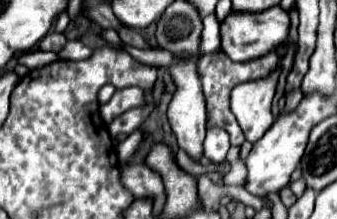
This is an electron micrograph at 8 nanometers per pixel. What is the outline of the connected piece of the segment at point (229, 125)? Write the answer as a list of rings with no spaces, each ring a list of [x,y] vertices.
[[[223,51],[203,55],[199,59],[199,75],[201,75],[203,91],[205,91],[205,101],[207,101],[207,129],[221,127],[221,129],[225,129],[229,133],[231,145],[243,143],[237,119],[233,117],[233,113],[229,109],[229,93],[241,81],[253,81],[253,79],[259,79],[259,77],[271,73],[275,69],[275,65],[277,65],[277,55],[275,53],[269,53],[269,57],[261,57],[261,61],[245,61],[245,63],[231,61]]]

